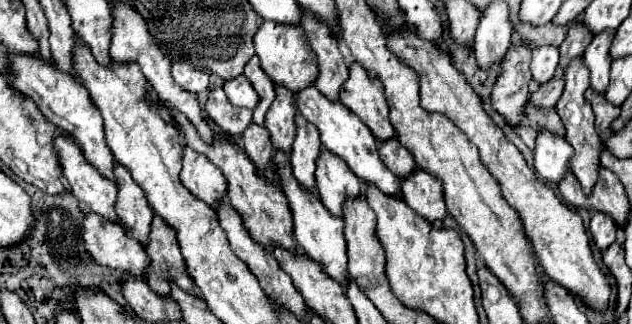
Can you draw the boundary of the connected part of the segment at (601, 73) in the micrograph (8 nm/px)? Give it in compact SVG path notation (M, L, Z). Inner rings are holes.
M605 30L593 36L591 44L583 52L583 60L591 72L591 88L597 92L605 92L609 84L609 66L611 66L611 56L609 56L609 46L613 42L615 30Z

